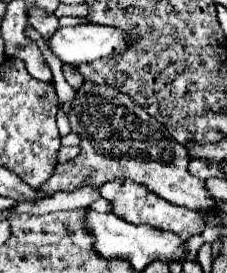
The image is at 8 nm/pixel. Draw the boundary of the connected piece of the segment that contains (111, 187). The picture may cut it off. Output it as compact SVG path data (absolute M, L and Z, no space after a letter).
M114 179L112 183L104 183L104 187L100 187L100 195L112 203L112 213L116 217L124 219L126 223L154 225L158 229L172 231L182 239L188 239L188 237L204 231L204 219L198 213L160 199L156 193L148 191L146 187L140 187L138 183L132 183L132 179Z

